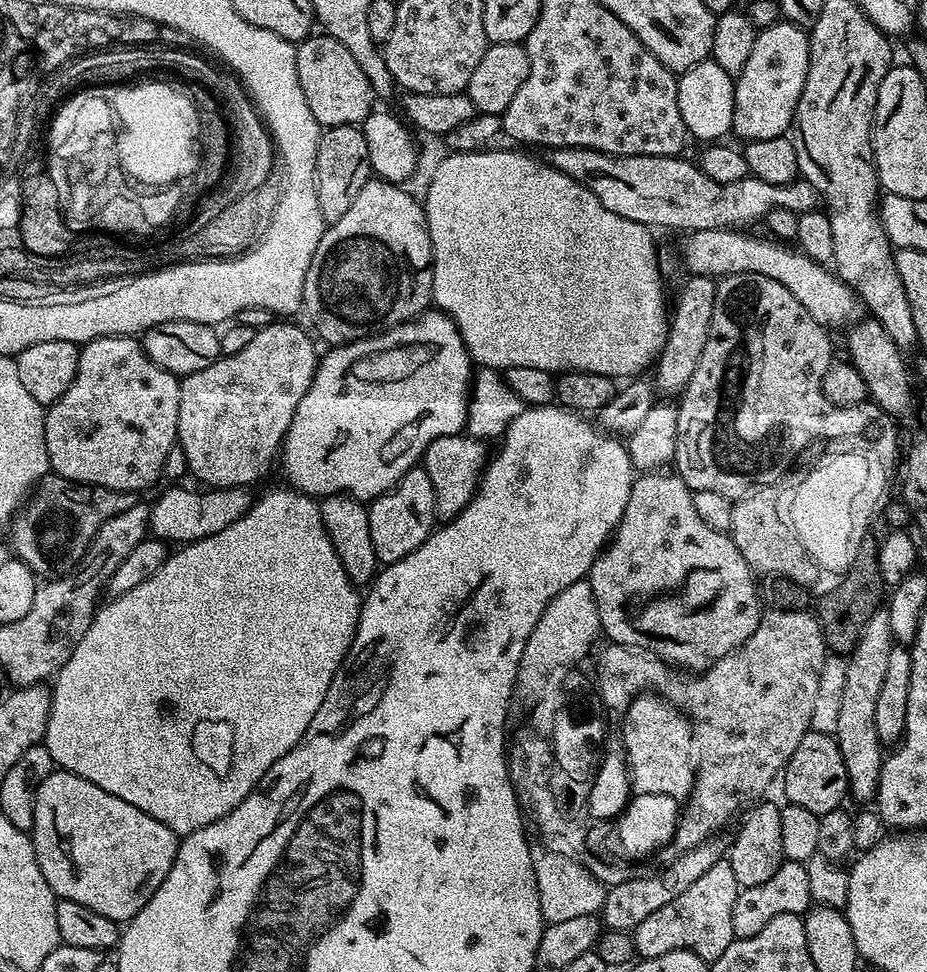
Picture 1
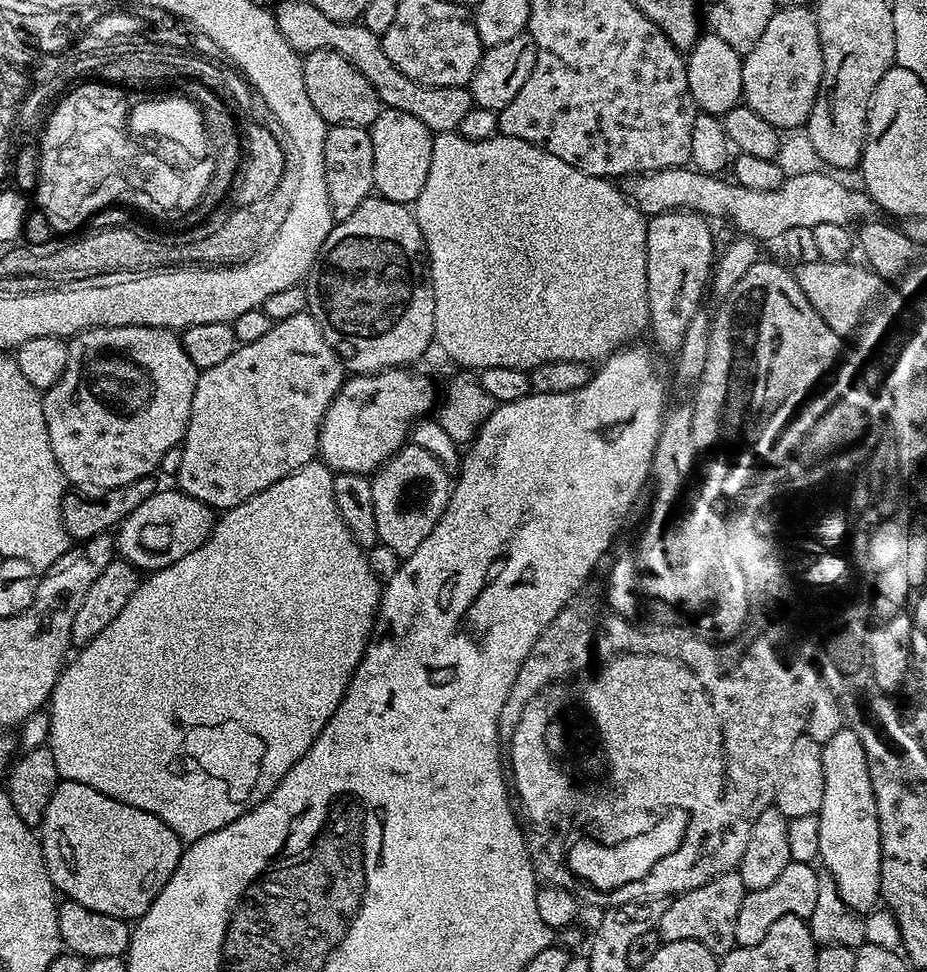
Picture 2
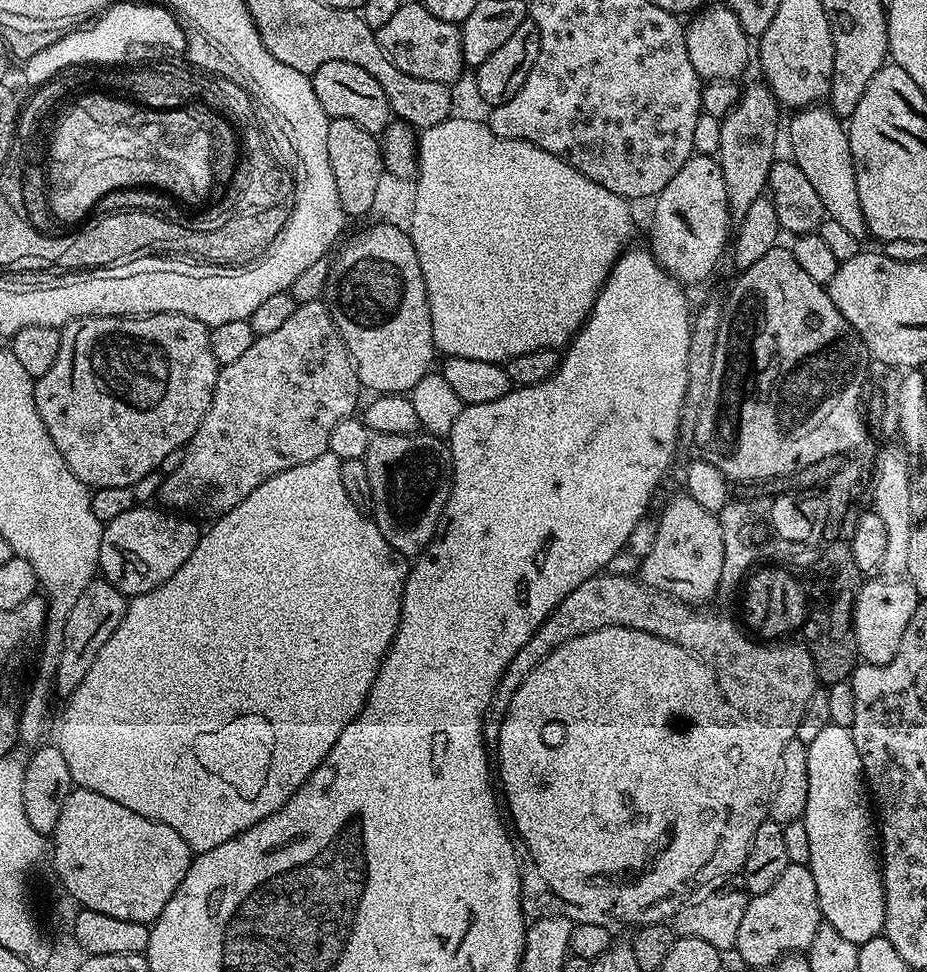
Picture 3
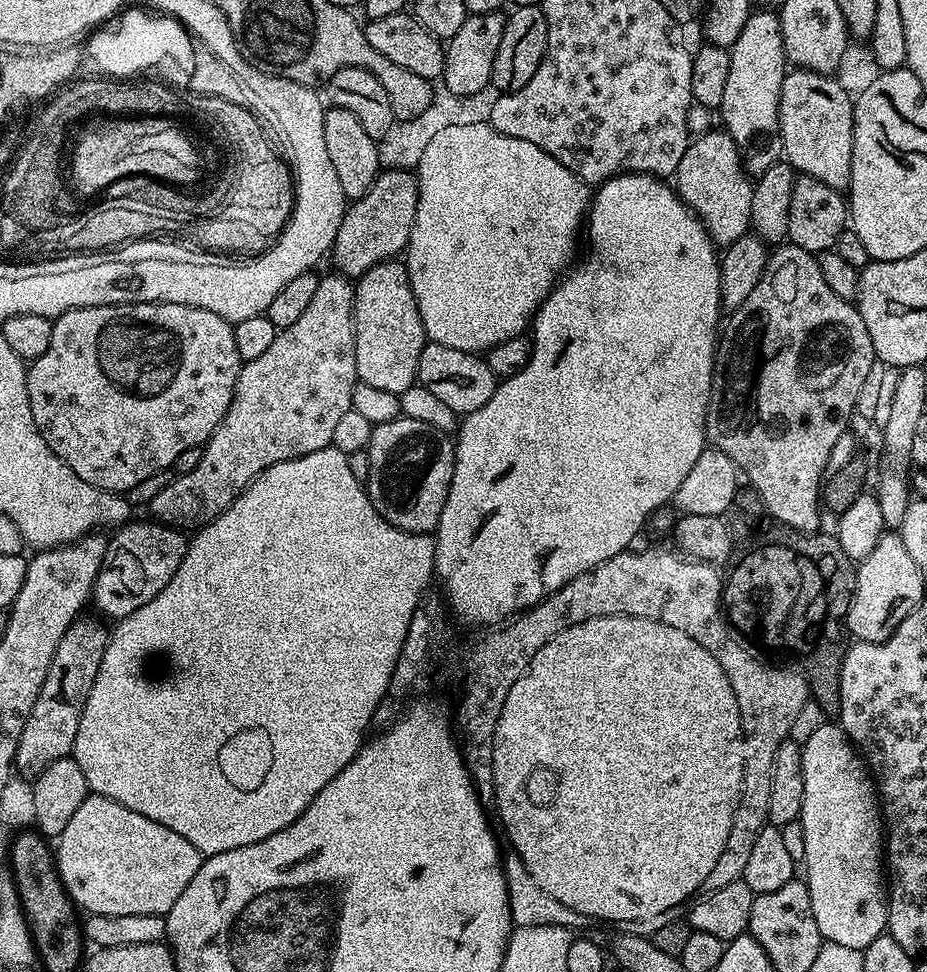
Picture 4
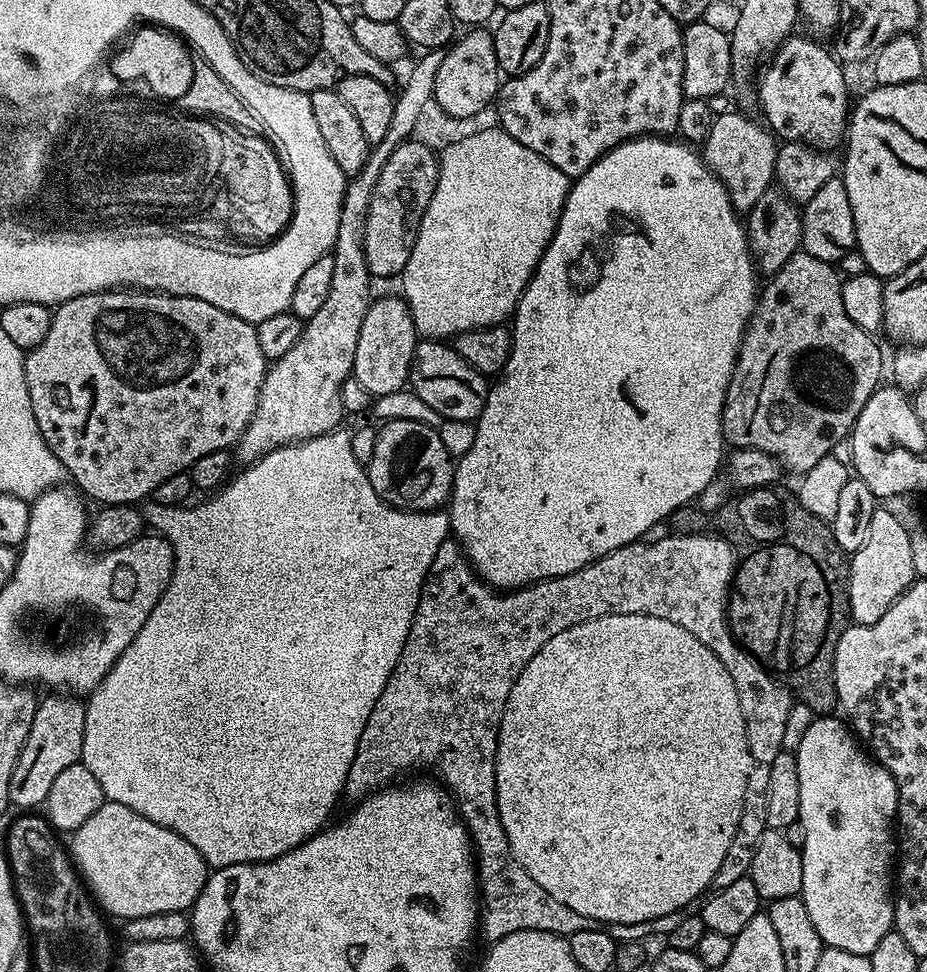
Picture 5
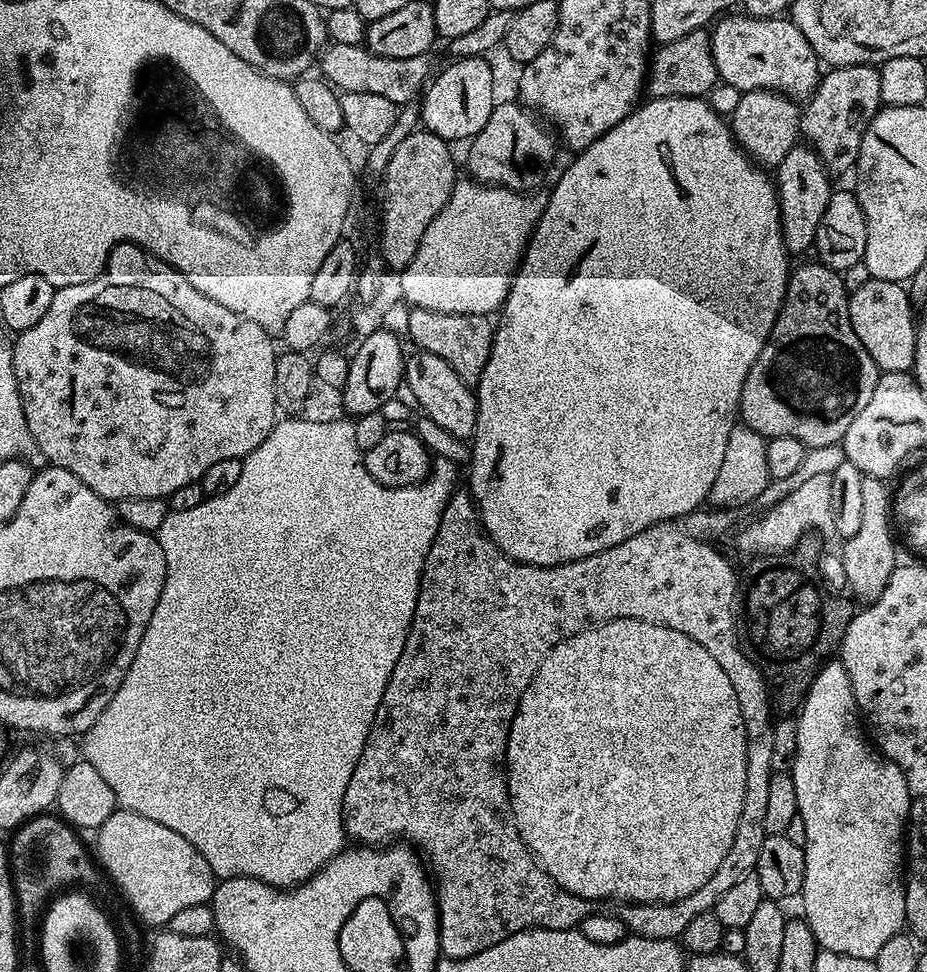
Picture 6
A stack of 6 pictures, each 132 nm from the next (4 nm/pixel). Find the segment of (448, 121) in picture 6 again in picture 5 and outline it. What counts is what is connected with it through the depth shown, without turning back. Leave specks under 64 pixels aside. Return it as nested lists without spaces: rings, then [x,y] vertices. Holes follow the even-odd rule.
[[[481,26],[465,31],[463,34],[464,37],[461,35],[444,52],[442,66],[438,66],[438,74],[434,82],[434,98],[446,114],[456,119],[467,118],[491,105],[502,83],[498,58],[494,54],[492,32],[487,27]]]

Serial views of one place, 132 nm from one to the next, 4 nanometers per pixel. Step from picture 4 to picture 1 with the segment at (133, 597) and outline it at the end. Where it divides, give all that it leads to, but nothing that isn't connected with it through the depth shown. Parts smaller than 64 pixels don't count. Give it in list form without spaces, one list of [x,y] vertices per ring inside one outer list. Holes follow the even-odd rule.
[[[168,486],[168,489],[152,502],[148,513],[148,526],[155,539],[165,542],[177,540],[177,545],[193,544],[195,540],[206,538],[210,534],[218,534],[218,530],[226,530],[238,518],[242,518],[252,507],[254,496],[248,488],[214,488],[195,492],[184,486]]]

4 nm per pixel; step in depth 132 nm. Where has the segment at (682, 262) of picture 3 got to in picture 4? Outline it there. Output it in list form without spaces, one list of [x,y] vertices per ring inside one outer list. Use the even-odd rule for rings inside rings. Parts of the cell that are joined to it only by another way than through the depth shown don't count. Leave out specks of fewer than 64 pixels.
[[[704,132],[688,145],[674,177],[674,187],[681,200],[700,217],[713,244],[727,246],[749,235],[752,226],[752,186],[740,161],[740,151],[729,132]]]

